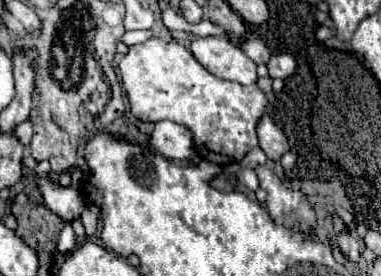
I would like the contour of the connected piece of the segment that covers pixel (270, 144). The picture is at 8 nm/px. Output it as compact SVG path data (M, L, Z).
M267 114L261 118L257 126L257 134L259 134L259 146L267 154L269 160L279 162L279 158L289 150L287 136Z

